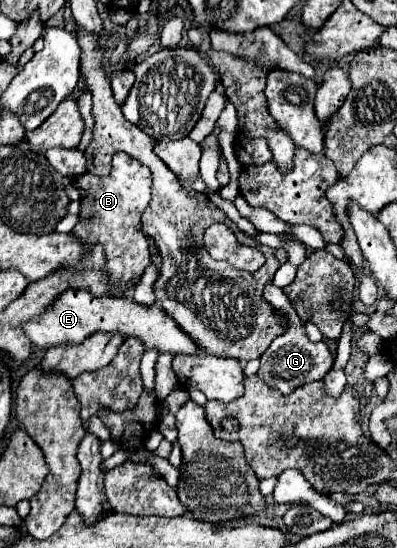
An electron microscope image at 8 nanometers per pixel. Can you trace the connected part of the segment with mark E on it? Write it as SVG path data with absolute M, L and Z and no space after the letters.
M70 288L66 290L42 316L30 320L26 326L26 336L40 348L50 346L66 346L66 344L80 344L86 336L92 336L94 332L122 332L126 338L138 338L142 340L144 348L158 350L158 352L170 352L174 356L178 354L204 354L202 348L178 324L174 324L174 318L170 318L162 308L152 304L146 308L144 304L138 304L136 300L128 298L114 298L114 296L90 296L86 290Z

